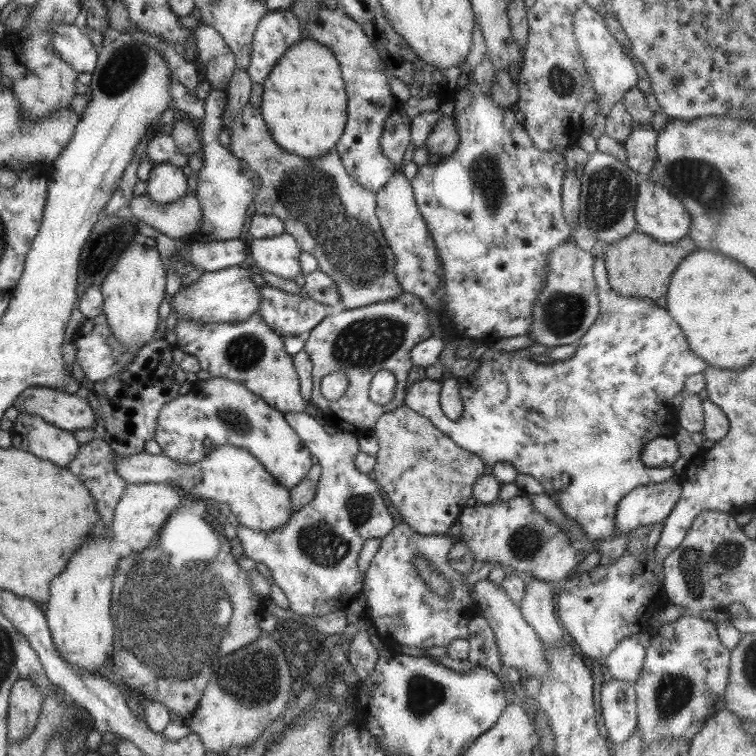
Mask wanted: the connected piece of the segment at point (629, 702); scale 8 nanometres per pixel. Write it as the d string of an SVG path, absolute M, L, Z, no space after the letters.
M614 679L603 683L600 707L608 738L615 747L620 747L636 730L634 685Z

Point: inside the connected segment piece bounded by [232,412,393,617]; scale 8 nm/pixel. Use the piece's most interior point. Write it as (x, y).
(312, 558)

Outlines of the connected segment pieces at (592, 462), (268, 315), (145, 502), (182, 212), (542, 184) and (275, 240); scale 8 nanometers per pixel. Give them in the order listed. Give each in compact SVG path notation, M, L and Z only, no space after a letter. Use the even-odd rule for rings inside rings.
M601 258L594 261L592 273L598 315L577 341L571 357L546 365L530 359L525 348L499 353L489 348L478 358L479 366L475 371L459 378L462 400L459 420L453 422L444 417L438 403L439 381L425 378L407 387L404 405L425 417L459 448L477 455L484 465L508 462L519 474L532 476L566 518L578 525L589 543L596 545L596 541L615 534L615 507L623 495L637 486L659 484L675 475L671 466L647 468L640 461L640 450L652 438L673 438L679 426L676 411L669 400L681 392L688 376L702 373L708 365L691 354L681 330L663 308L657 308L651 300L624 297L611 290Z
M268 285L258 286L257 294L256 311L274 334L281 338L308 333L331 311L325 304L311 300L306 294L301 297Z
M130 483L125 487L114 510L110 526L111 538L123 542L133 553L139 553L147 548L151 539L158 534L170 513L179 504L179 496L171 485L165 483Z
M193 194L169 204L155 204L147 196L133 196L128 205L132 218L142 220L147 226L165 234L178 243L181 236L191 235L201 222L201 207Z
M457 87L451 102L451 120L460 137L456 149L437 163L427 162L419 166L410 180L415 204L425 221L429 241L436 248L436 258L443 270L444 298L440 301L444 302L444 307L439 312L439 319L455 332L455 338L461 340L527 336L532 323L532 306L547 276L547 255L572 234L561 210L561 185L566 162L554 150L537 150L510 109L495 106L485 89L472 94L466 88ZM453 230L457 230L457 240L459 236L463 240L471 236L471 248L465 244L465 252L471 250L471 258L453 254L447 248L445 236Z
M287 233L271 238L253 239L249 246L251 258L261 271L283 278L294 279L302 274L299 255L302 253L296 240Z

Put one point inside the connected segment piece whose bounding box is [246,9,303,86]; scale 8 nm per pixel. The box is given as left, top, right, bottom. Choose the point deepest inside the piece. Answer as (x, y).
(276, 31)

